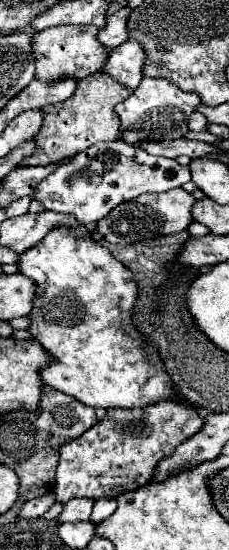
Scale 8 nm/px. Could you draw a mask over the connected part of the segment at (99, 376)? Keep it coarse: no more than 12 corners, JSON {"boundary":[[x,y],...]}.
{"boundary":[[56,227],[18,255],[46,385],[94,409],[176,397],[120,329],[132,273]]}

